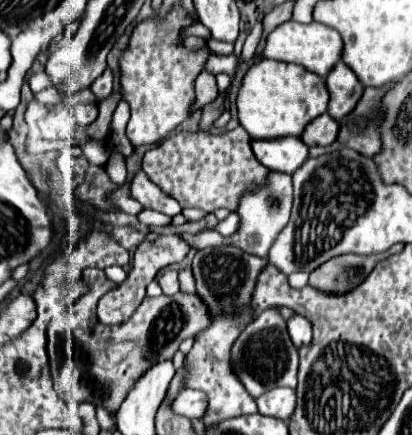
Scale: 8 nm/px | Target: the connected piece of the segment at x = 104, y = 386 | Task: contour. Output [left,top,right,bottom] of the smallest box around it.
[46,269,212,413]

